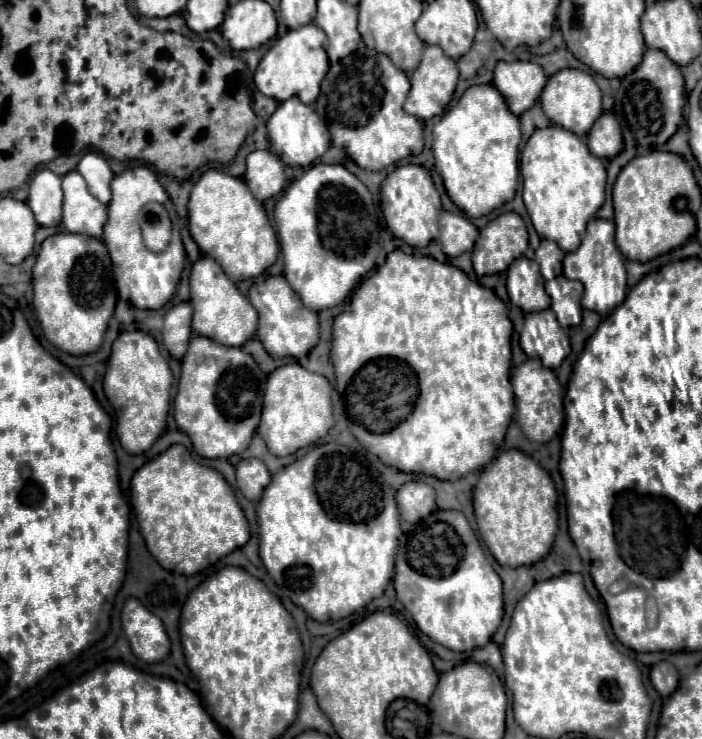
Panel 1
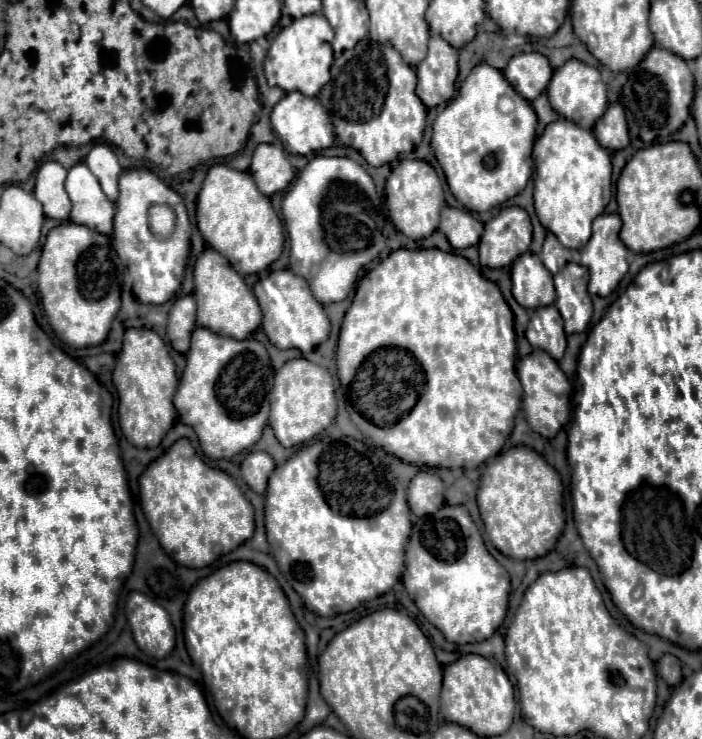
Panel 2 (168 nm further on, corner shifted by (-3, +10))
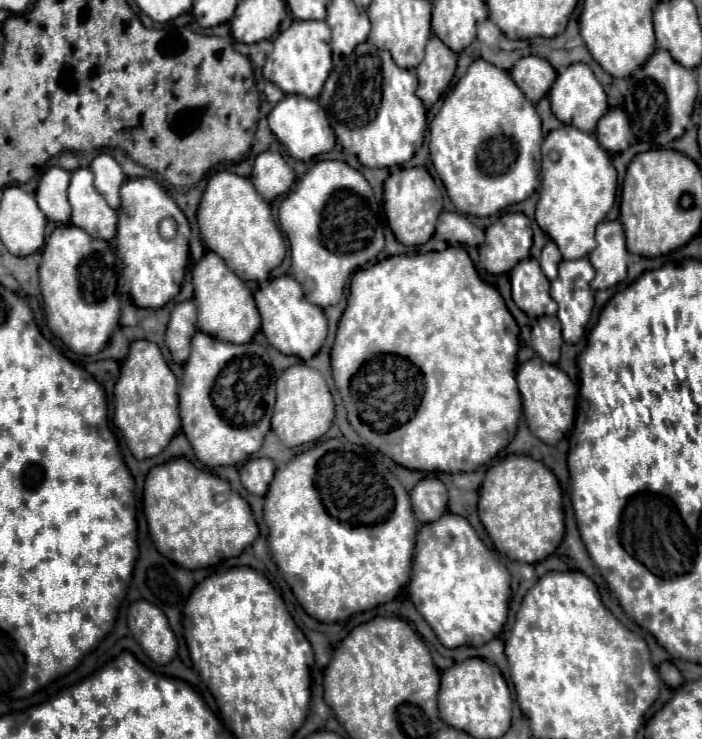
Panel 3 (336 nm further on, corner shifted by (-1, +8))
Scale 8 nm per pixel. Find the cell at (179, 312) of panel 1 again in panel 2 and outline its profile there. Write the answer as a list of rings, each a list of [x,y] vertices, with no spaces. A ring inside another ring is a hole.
[[[192,294],[180,296],[168,314],[168,338],[176,352],[184,354],[190,344],[192,330],[196,328],[196,300]]]

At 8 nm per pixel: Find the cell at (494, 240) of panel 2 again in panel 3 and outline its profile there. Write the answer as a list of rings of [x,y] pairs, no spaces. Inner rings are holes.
[[[508,212],[500,216],[488,230],[486,242],[480,246],[480,266],[490,274],[506,274],[510,272],[522,258],[530,256],[532,248],[532,228],[530,220],[522,212]]]

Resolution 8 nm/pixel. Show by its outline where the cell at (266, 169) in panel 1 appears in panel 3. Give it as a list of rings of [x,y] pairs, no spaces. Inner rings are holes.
[[[270,150],[258,154],[250,178],[258,194],[268,202],[272,202],[276,196],[286,194],[296,180],[294,170],[286,164],[286,160],[278,152]]]

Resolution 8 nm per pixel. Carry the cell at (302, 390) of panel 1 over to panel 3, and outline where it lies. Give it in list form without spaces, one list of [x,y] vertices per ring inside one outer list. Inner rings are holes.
[[[294,364],[286,368],[276,380],[276,406],[272,414],[272,430],[280,436],[284,446],[294,448],[322,438],[330,430],[332,420],[334,398],[328,390],[324,376],[306,364]]]

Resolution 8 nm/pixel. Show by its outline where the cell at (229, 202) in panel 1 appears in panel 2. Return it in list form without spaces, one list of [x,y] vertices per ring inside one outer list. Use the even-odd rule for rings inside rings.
[[[214,164],[202,184],[196,202],[196,222],[206,244],[218,250],[238,274],[256,274],[280,258],[284,246],[282,222],[270,198],[264,196],[248,172]]]

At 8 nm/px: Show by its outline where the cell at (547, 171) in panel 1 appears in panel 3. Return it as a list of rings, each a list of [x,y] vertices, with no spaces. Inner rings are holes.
[[[562,126],[552,130],[542,144],[542,186],[536,208],[538,226],[558,244],[564,260],[578,260],[594,250],[594,230],[598,222],[606,218],[616,200],[616,170],[610,154],[598,146],[594,134],[586,134],[574,126]]]

